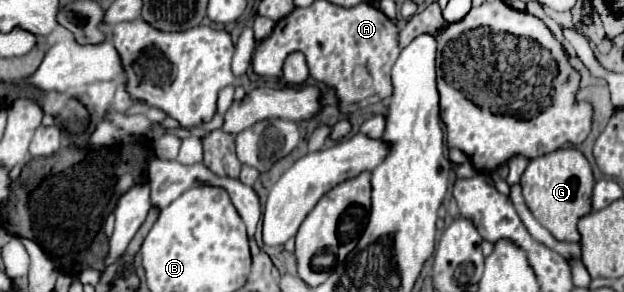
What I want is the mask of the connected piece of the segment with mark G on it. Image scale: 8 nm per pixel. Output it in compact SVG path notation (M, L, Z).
M575 148L543 154L531 160L525 172L521 174L523 198L529 210L559 242L579 242L581 240L577 232L577 220L591 212L593 186L595 186L595 180L593 180L591 166L587 158Z

